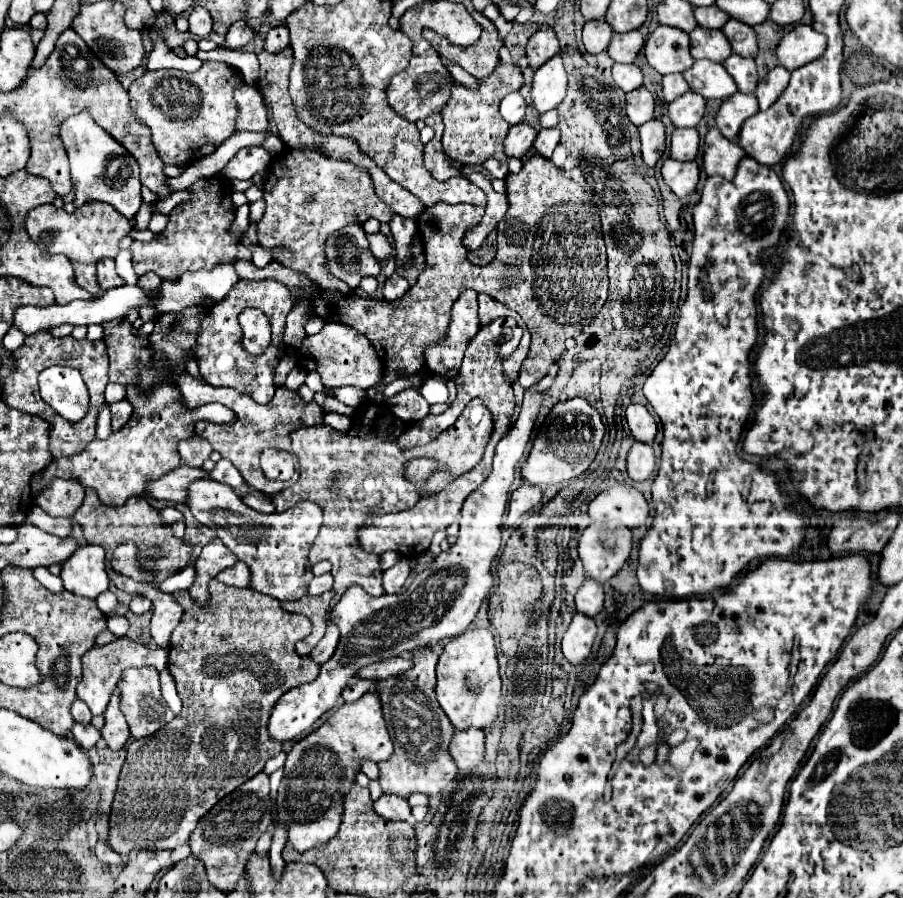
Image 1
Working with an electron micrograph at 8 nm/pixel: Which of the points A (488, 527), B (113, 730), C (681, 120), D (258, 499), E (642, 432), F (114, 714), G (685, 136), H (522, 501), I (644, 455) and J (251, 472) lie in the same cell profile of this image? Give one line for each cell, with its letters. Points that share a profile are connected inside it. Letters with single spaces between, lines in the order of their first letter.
A
B F
C
D
E
G
H
I
J

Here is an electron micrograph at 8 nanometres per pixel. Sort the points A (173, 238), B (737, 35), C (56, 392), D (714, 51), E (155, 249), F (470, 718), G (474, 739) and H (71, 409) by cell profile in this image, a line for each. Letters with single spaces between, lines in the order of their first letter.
A E
B
C H
D
F
G

